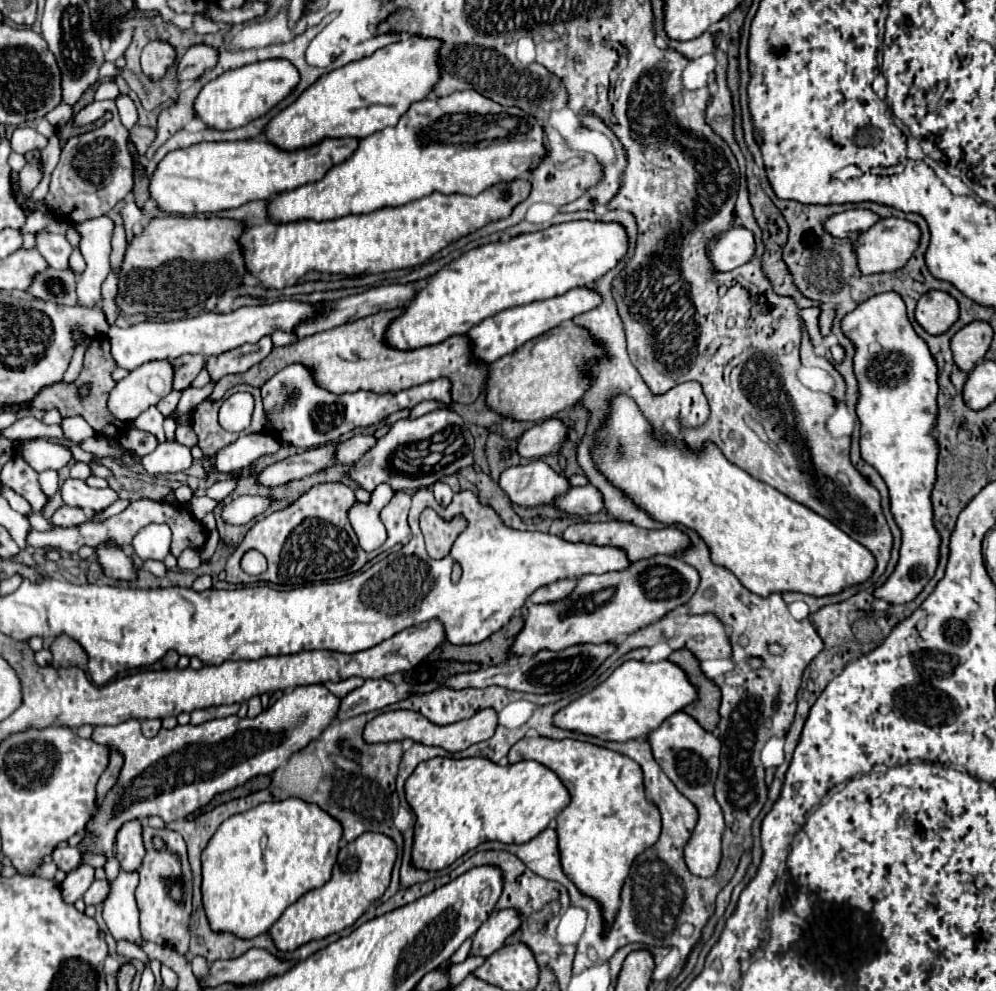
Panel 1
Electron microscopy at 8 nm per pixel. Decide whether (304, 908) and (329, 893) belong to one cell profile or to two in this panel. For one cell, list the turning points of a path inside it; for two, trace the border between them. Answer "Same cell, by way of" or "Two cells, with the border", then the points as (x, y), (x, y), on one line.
Same cell, by way of (316, 894)

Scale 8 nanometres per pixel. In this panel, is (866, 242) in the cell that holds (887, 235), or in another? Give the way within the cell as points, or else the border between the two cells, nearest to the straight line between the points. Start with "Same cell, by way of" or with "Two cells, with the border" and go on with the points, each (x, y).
Same cell, by way of (877, 235)

